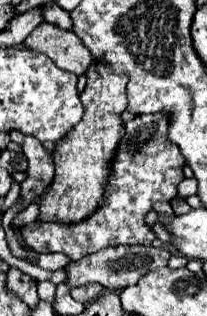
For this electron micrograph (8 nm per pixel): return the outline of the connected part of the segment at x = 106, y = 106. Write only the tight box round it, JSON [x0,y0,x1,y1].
[39,61,127,223]

